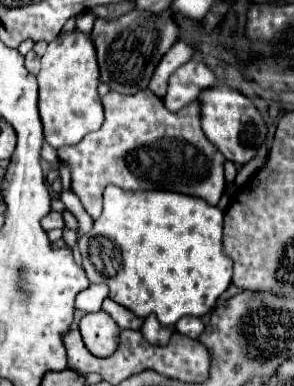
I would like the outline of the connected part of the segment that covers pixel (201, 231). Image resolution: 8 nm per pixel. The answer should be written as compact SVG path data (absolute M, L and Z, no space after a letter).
M108 186L104 190L104 210L100 214L98 220L94 220L94 226L88 234L84 234L78 240L78 248L82 254L82 264L86 270L86 276L92 282L104 282L110 288L110 294L114 302L122 304L124 308L132 310L136 316L146 318L148 314L156 314L162 326L174 326L182 316L204 316L206 312L210 312L210 308L214 306L214 302L218 300L218 296L230 286L232 280L232 260L222 252L222 210L218 206L210 206L208 202L204 202L202 198L196 196L188 196L188 194L178 194L178 192L168 192L168 190L152 190L152 192L126 192L118 186Z

